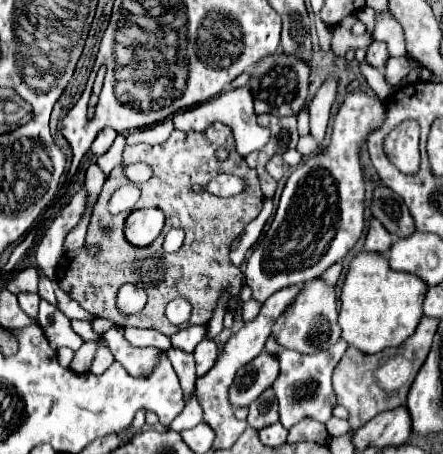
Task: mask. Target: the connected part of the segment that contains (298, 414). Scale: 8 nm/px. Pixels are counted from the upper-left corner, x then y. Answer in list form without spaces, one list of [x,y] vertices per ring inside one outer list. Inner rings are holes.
[[[339,340],[333,348],[323,350],[319,354],[309,356],[309,354],[299,354],[295,350],[283,350],[277,356],[281,372],[273,384],[273,390],[279,400],[281,424],[287,430],[295,426],[297,422],[301,422],[303,418],[313,418],[319,422],[327,422],[331,418],[331,410],[335,406],[335,394],[331,388],[331,372],[341,360],[341,356],[345,354],[345,350],[347,350],[347,342]]]

